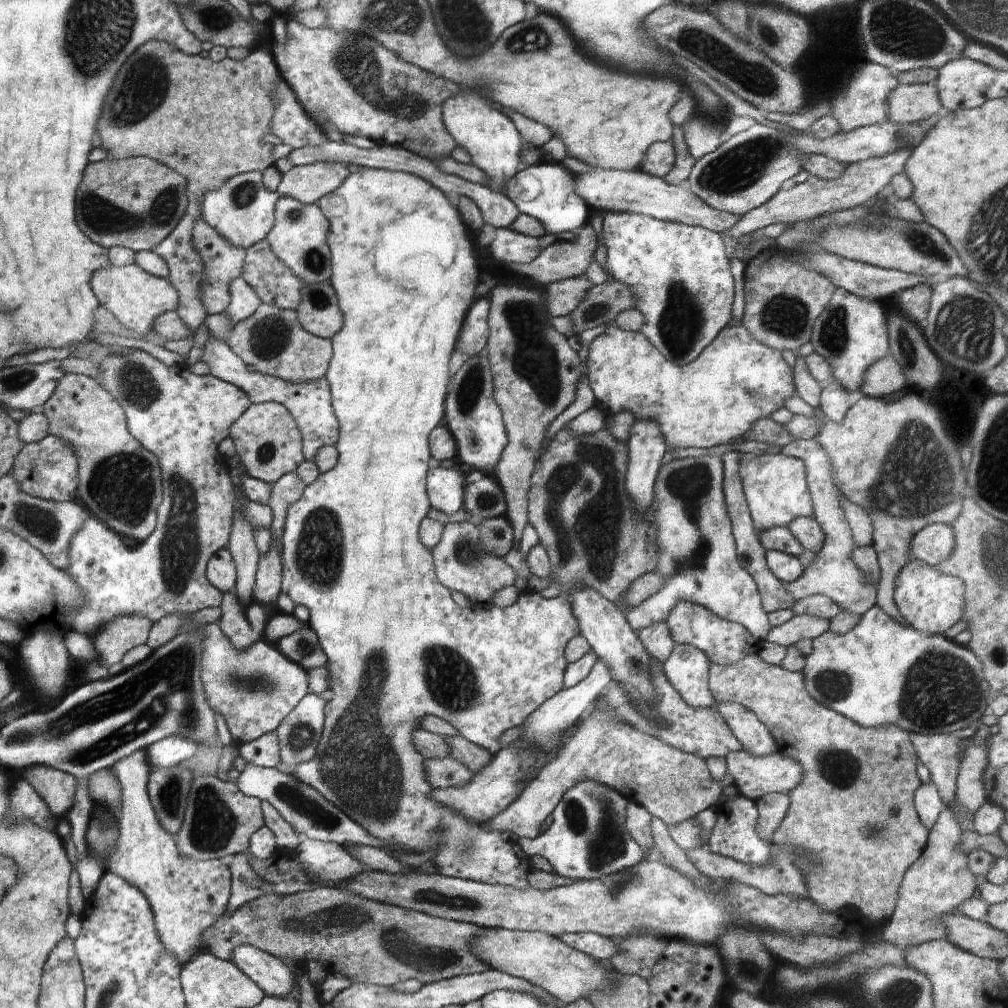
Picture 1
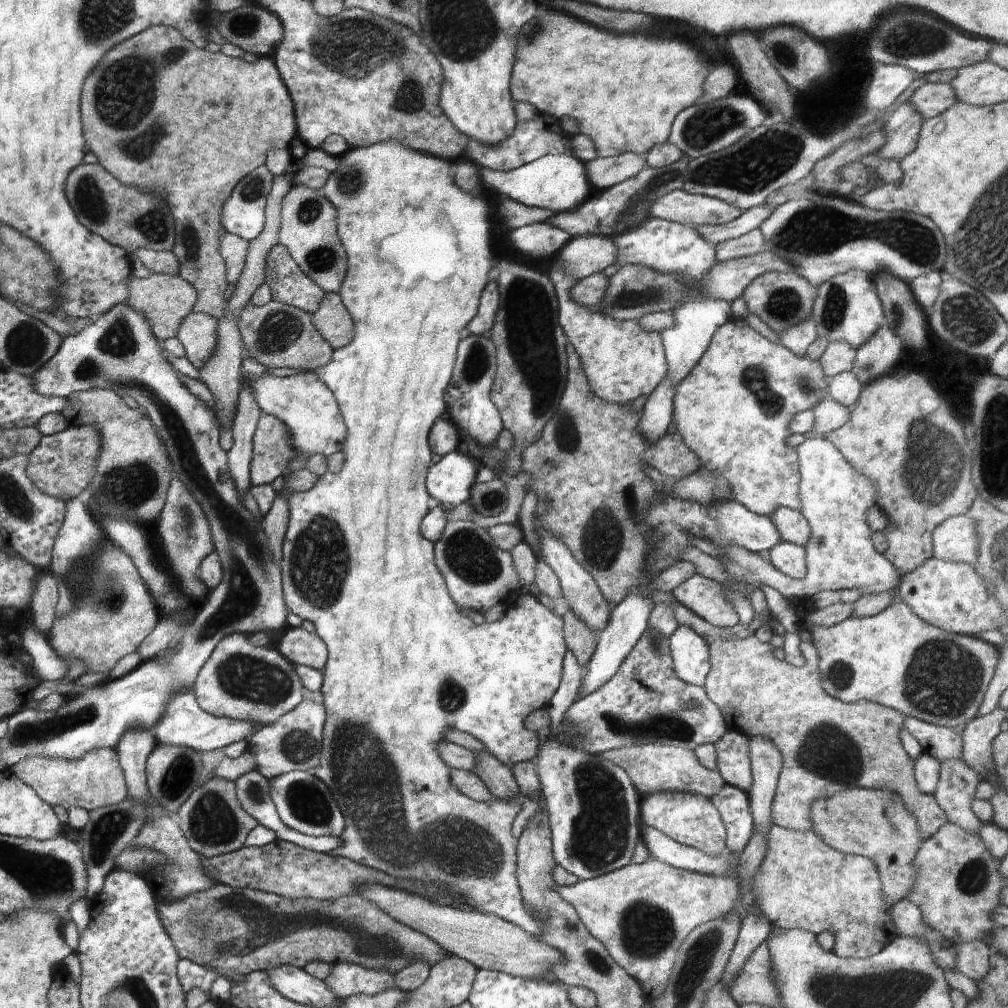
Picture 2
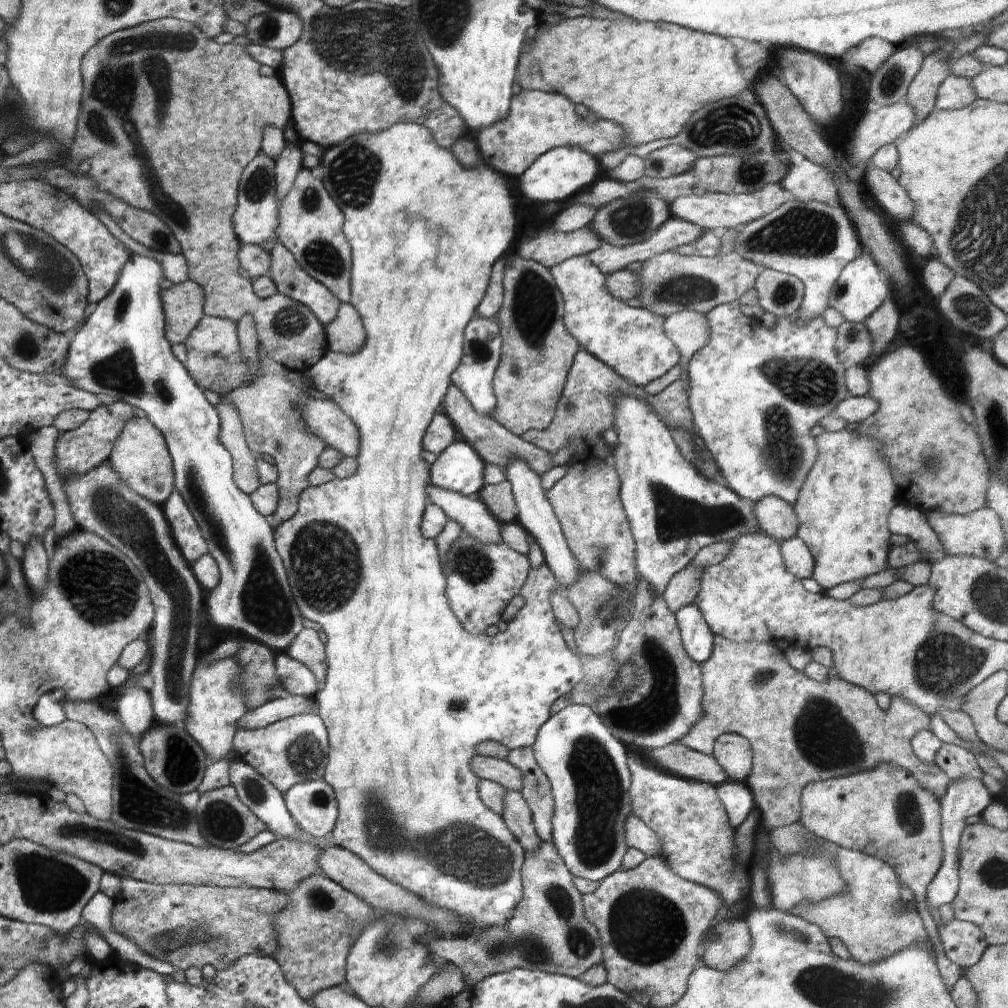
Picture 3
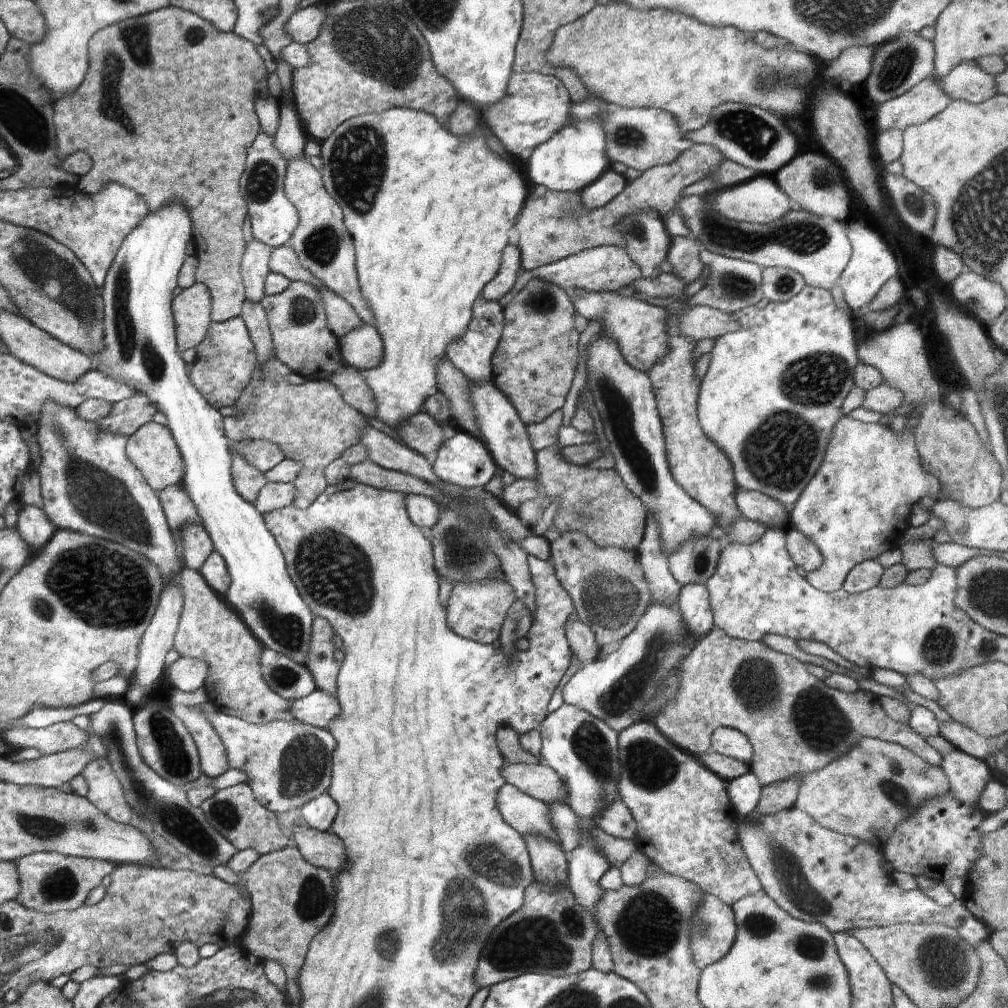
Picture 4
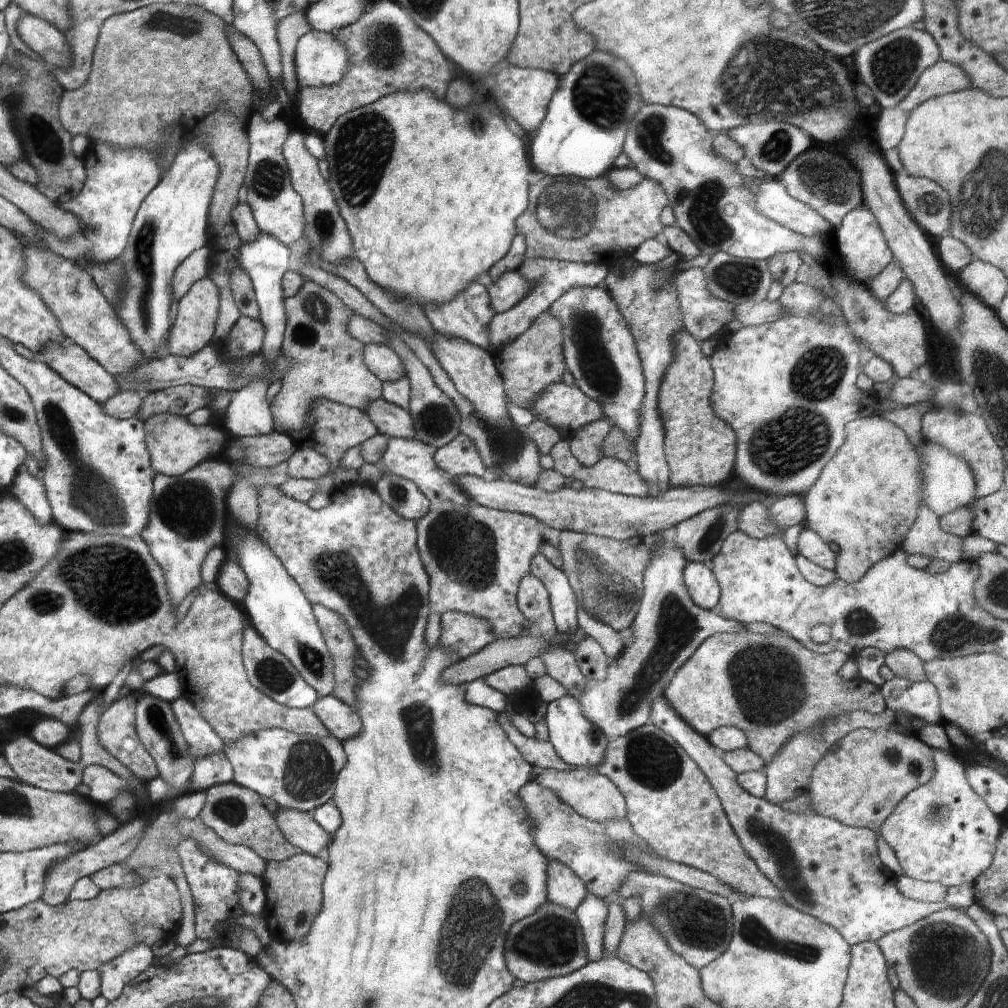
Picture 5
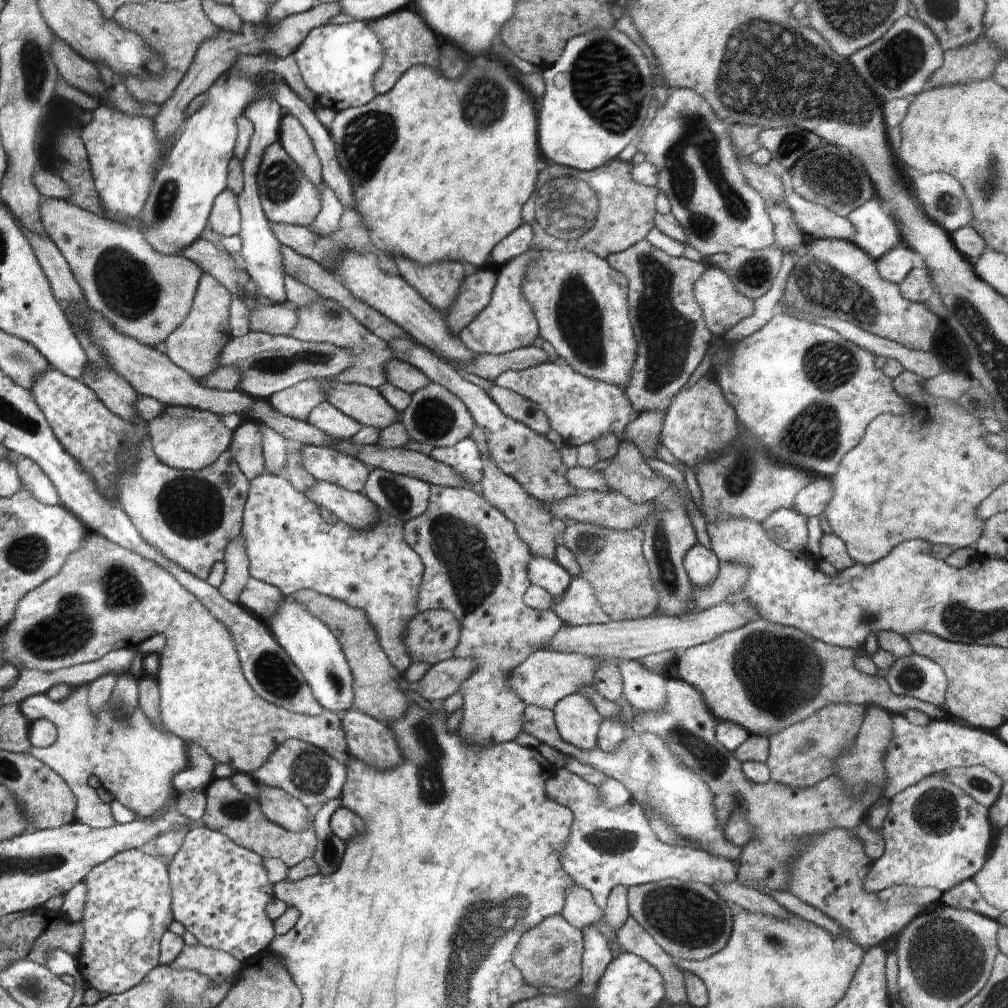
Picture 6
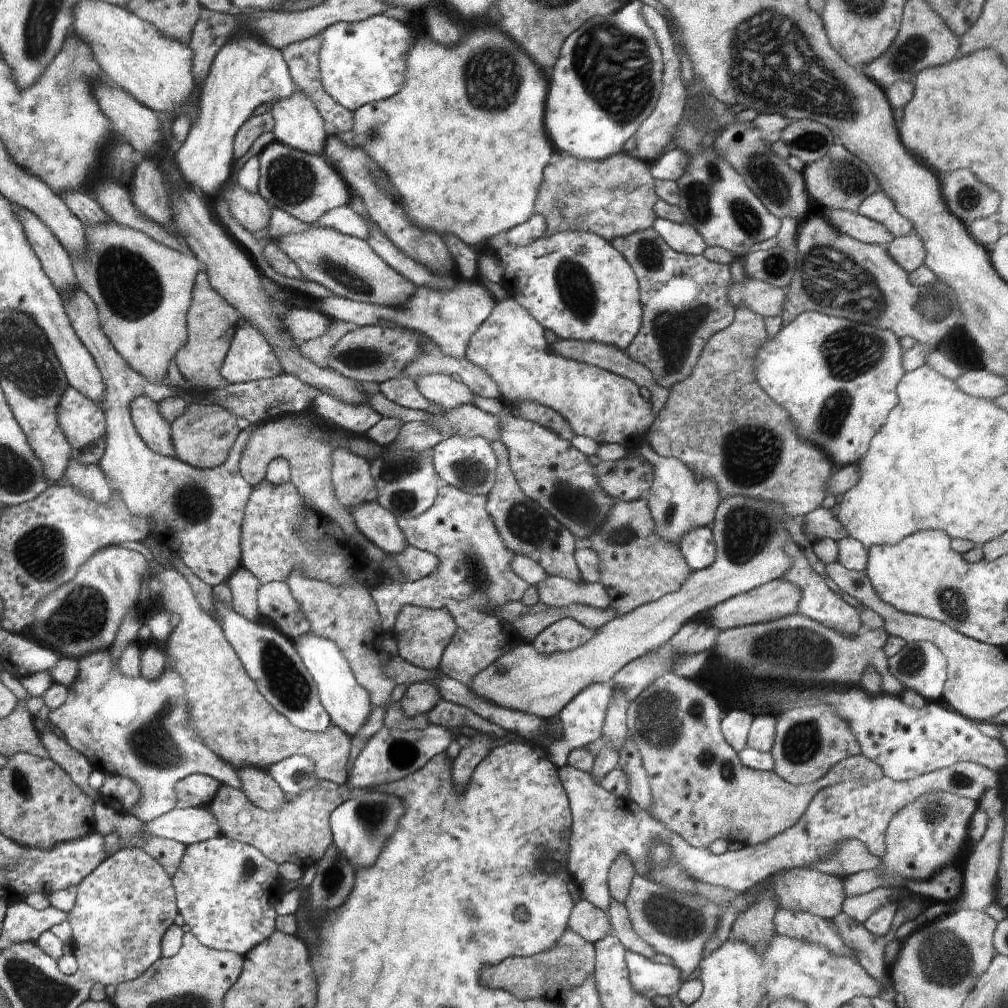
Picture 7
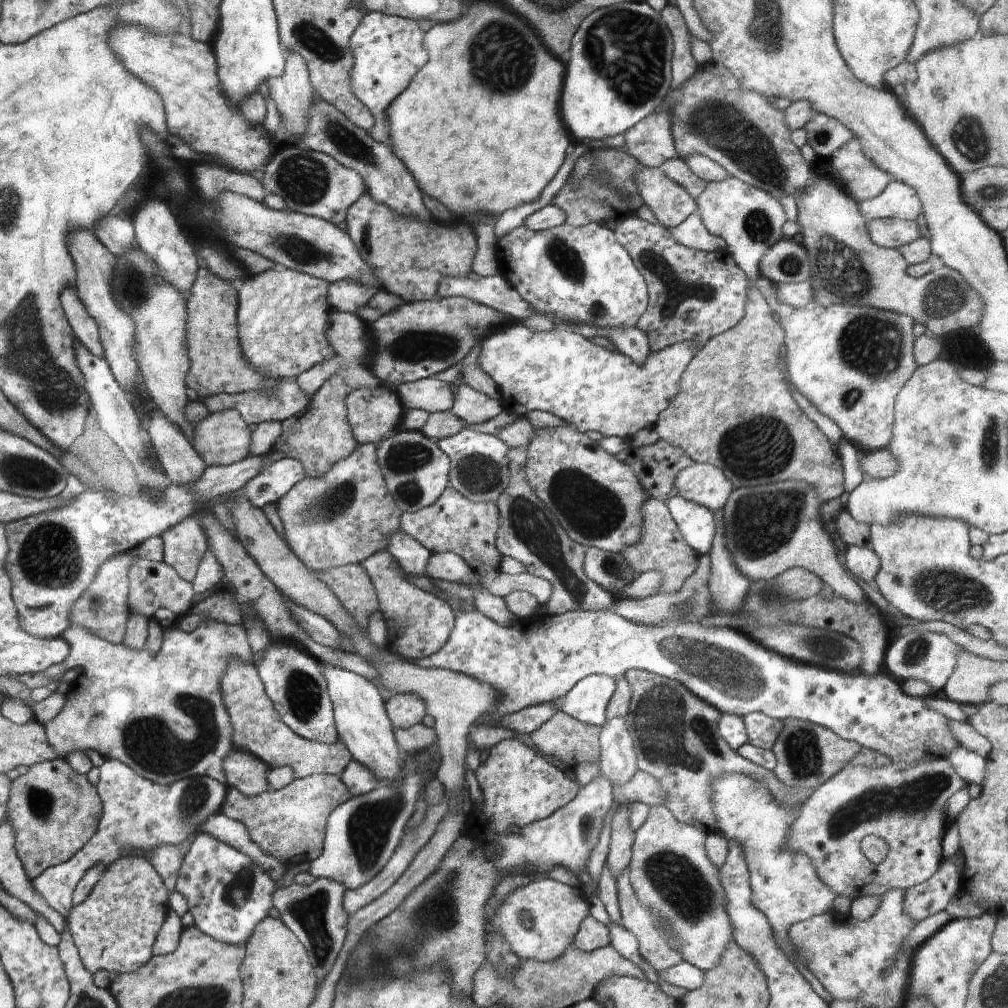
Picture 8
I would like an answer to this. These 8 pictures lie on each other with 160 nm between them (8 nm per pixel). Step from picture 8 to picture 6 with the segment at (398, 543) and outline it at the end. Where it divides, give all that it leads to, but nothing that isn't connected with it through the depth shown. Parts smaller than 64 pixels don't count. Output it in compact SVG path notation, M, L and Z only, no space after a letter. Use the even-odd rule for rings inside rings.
M317 481L305 495L313 504L336 515L354 530L368 530L378 520L378 507L361 493L327 481Z

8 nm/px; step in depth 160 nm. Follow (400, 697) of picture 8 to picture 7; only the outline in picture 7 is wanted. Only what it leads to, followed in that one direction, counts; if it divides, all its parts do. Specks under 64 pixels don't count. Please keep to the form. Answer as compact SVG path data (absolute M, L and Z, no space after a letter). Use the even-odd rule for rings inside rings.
M416 682L410 684L404 692L404 697L399 701L402 704L405 716L427 715L443 701L438 688L432 682Z

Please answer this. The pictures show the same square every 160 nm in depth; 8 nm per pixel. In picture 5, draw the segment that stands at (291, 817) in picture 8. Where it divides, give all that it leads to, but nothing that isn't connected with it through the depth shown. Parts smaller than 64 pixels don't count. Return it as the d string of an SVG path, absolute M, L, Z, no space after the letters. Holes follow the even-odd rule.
M233 782L218 784L206 791L206 802L198 818L225 842L250 848L264 861L281 862L302 853L286 840L277 826L277 818L266 809L264 800L252 789Z

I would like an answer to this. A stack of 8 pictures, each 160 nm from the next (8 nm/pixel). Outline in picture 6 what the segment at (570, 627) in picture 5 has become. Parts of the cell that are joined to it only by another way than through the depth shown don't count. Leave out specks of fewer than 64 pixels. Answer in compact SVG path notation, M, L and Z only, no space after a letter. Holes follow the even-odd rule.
M540 556L530 560L527 570L531 585L544 588L553 602L558 602L560 596L564 596L566 588L569 588L570 582L574 579L558 563Z

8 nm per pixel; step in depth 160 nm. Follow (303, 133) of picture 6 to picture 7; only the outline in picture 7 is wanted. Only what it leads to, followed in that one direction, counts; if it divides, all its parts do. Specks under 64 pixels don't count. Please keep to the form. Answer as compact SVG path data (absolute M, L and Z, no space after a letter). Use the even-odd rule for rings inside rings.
M302 89L274 101L269 110L275 120L275 140L308 154L323 154L329 131L314 101Z

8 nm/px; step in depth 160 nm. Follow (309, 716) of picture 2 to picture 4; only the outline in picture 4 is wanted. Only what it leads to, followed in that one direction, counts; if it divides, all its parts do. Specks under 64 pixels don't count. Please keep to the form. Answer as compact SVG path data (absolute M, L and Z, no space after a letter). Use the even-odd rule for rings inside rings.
M210 701L199 706L226 746L228 767L244 772L253 796L266 809L284 814L329 790L336 740L327 729L288 720L248 723L218 711Z

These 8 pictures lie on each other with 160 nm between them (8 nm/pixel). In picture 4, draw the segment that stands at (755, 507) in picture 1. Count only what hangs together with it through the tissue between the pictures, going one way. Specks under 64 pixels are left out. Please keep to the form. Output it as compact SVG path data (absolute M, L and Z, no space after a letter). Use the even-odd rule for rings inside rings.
M805 286L804 290L792 300L788 302L770 302L765 309L757 309L755 305L742 308L738 312L730 314L740 328L735 332L724 334L716 339L714 347L710 352L710 364L706 374L700 380L700 388L698 388L697 416L702 432L712 440L712 444L726 454L726 458L730 460L733 473L731 475L732 484L740 490L757 491L767 496L776 498L780 504L790 513L795 506L796 500L801 496L804 488L808 486L814 474L818 471L826 446L832 438L832 430L836 422L843 418L842 406L845 398L850 393L854 384L854 368L859 364L857 358L857 343L854 340L854 320L851 313L842 310L832 297L831 292L822 290L822 288L812 288ZM576 290L572 304L578 313L588 321L603 321L600 334L612 336L624 356L624 360L640 370L650 372L658 364L660 356L668 352L668 312L662 307L652 306L646 301L622 296L617 292Z

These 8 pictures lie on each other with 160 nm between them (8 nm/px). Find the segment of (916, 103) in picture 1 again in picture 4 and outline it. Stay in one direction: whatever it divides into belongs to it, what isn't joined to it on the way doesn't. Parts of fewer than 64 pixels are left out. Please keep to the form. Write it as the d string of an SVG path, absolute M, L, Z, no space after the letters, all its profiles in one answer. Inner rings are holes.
M974 61L962 62L948 72L942 90L953 100L981 104L996 95L994 76L984 72Z

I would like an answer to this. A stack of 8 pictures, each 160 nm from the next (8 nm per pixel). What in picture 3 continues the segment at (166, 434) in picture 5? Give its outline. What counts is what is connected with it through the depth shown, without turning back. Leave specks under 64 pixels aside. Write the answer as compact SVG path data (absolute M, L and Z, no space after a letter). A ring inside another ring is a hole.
M133 418L125 424L108 461L134 492L153 503L165 504L166 499L176 490L175 468L168 442L148 418Z

